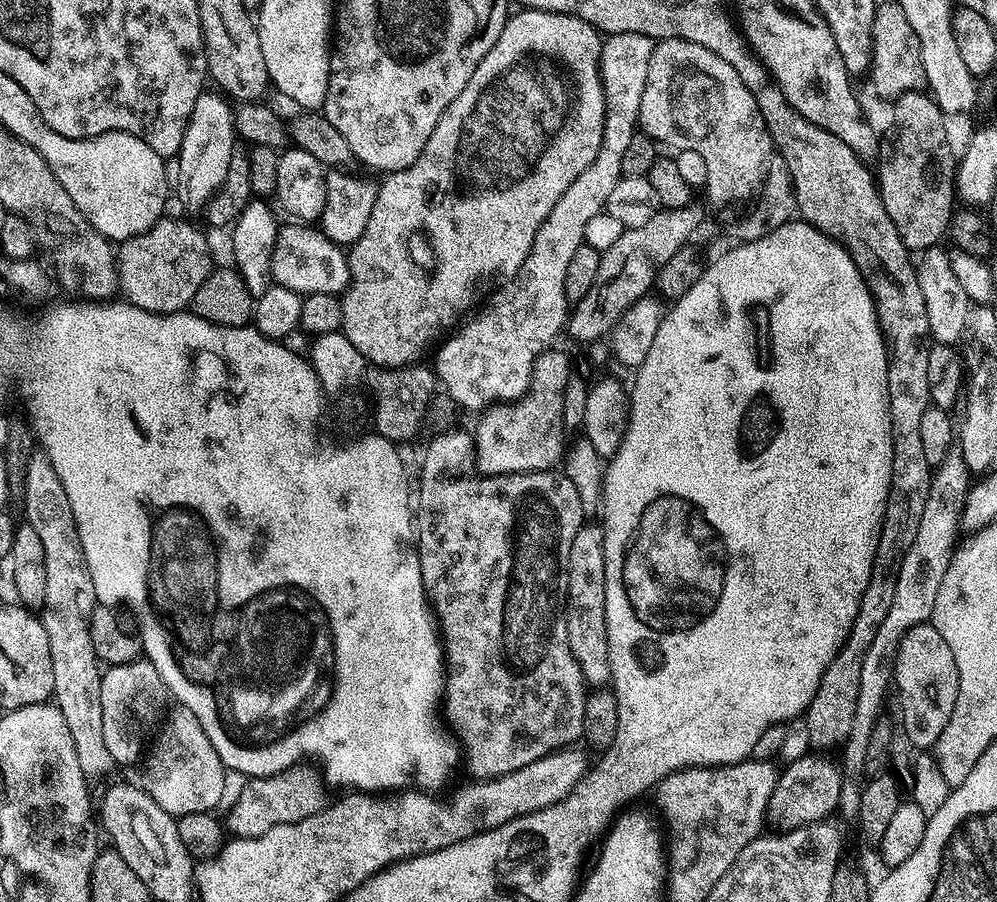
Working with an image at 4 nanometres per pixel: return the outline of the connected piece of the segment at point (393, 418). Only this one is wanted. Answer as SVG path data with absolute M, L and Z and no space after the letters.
M424 362L407 364L401 368L365 367L363 383L368 384L370 397L370 420L375 431L387 440L401 442L412 440L420 432L424 419L428 416L428 407L438 393L436 373Z

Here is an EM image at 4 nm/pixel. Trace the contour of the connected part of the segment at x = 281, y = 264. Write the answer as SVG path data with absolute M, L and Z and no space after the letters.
M292 222L289 228L281 227L276 238L276 249L272 255L272 278L275 283L281 284L283 288L289 288L301 294L317 292L318 294L340 294L348 287L352 278L348 269L348 258L345 249L327 240L323 233L318 230L311 232L311 227L301 226Z

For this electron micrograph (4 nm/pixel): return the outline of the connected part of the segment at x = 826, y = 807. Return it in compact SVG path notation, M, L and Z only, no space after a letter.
M809 754L797 760L787 761L776 777L774 794L768 803L769 825L780 830L801 828L818 820L831 817L840 807L842 786L846 782L839 763L831 760L828 754Z

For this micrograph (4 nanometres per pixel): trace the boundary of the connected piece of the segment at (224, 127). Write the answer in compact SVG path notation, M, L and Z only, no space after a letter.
M213 91L201 92L198 102L194 102L194 110L190 110L190 122L186 126L186 134L182 134L182 146L174 160L176 163L174 180L175 183L177 180L181 184L181 198L188 204L199 204L199 206L205 205L213 193L219 190L220 184L226 178L231 154L238 148L234 108L231 108L232 104L219 91Z

